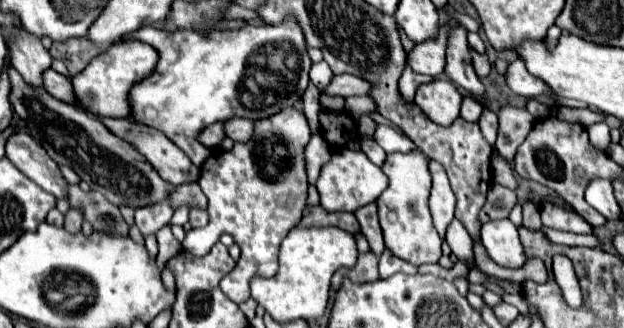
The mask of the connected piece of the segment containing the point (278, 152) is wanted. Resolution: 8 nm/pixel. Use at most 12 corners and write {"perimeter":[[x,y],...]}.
{"perimeter":[[288,106],[250,142],[212,154],[198,184],[210,222],[242,250],[220,288],[236,304],[276,274],[302,218],[310,126]]}

